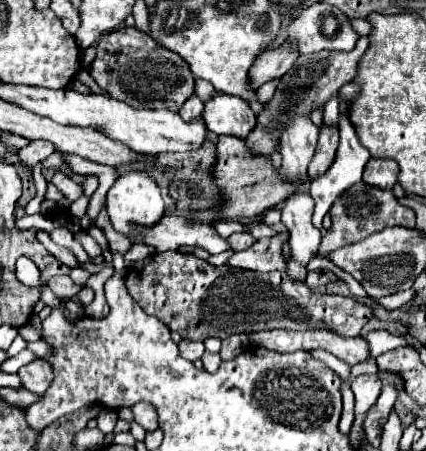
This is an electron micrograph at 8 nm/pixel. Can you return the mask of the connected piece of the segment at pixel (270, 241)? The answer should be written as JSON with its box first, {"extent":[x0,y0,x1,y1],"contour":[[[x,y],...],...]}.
{"extent":[228,232,288,272],"contour":[[[282,232],[274,238],[262,238],[250,248],[242,252],[234,252],[228,258],[228,266],[244,268],[244,270],[256,270],[256,272],[272,272],[272,270],[286,270],[286,262],[282,256],[282,242],[288,240],[288,232]]]}

